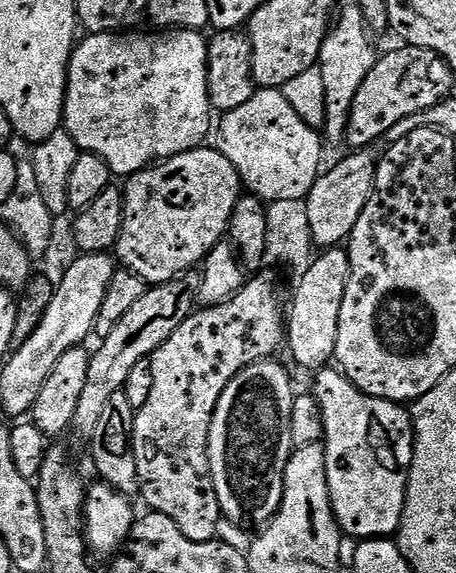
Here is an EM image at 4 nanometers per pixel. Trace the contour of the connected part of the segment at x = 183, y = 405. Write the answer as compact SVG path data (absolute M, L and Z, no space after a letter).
M259 271L249 278L243 284L242 289L232 299L228 299L219 305L208 305L205 307L195 308L188 319L184 319L184 323L180 323L180 327L176 327L176 331L172 331L172 335L168 335L168 339L164 339L164 343L148 358L152 367L152 395L148 395L148 403L144 403L144 407L140 407L134 414L134 430L130 436L130 443L134 450L134 458L136 459L136 471L138 472L138 488L140 497L147 501L149 508L160 515L168 515L168 519L172 519L172 523L176 523L176 527L180 527L180 531L188 539L192 539L196 543L204 543L217 538L217 523L223 518L222 508L216 499L216 487L214 480L210 474L210 456L208 455L208 435L212 427L212 415L216 411L216 403L220 399L220 395L224 391L224 387L228 387L231 379L253 361L270 359L275 356L274 352L278 348L283 348L286 340L286 313L284 312L284 301L282 305L282 293L278 290L278 281L272 274L266 273L270 271Z

